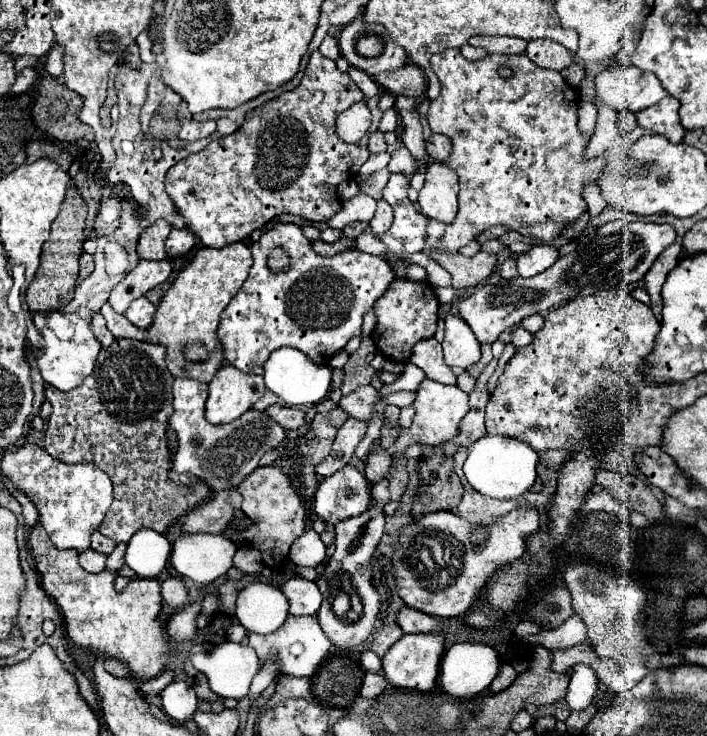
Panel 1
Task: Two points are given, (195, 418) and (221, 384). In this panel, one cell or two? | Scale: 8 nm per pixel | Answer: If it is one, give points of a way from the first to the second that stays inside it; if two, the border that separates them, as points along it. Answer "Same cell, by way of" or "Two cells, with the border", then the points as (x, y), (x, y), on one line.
Two cells, with the border (209, 383), (207, 401), (205, 401), (205, 413), (208, 422), (215, 425), (227, 424), (232, 422), (232, 420), (237, 420), (248, 410), (253, 409)

